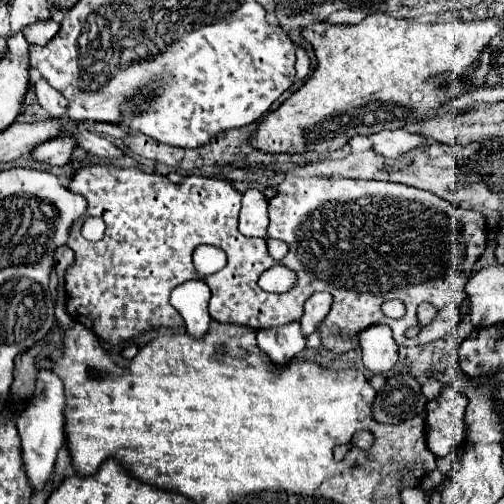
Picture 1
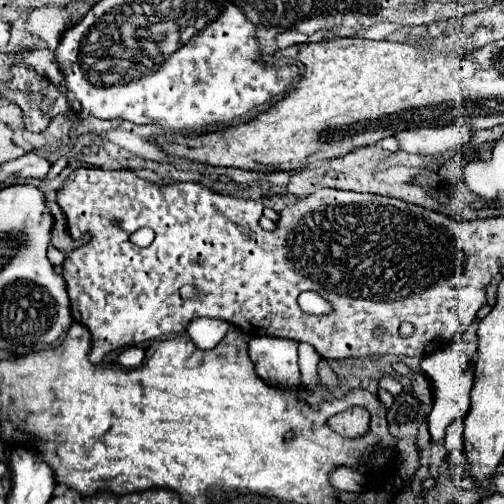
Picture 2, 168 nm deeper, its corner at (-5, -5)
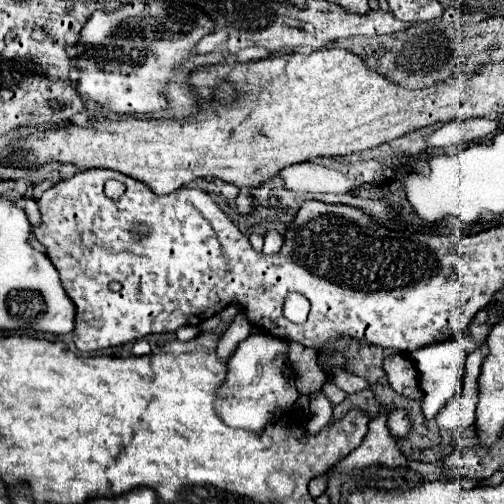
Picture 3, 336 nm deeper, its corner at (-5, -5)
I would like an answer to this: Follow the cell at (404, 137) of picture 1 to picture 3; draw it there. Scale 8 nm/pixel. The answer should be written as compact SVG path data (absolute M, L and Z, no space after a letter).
M476 118L476 120L462 120L462 122L448 122L430 132L424 140L430 148L448 148L448 146L468 146L492 132L500 126L496 120Z

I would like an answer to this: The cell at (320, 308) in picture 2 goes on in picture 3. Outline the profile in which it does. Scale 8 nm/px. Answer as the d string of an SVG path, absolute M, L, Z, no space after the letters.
M290 293L284 303L284 316L294 323L303 323L307 319L310 303L300 293Z

